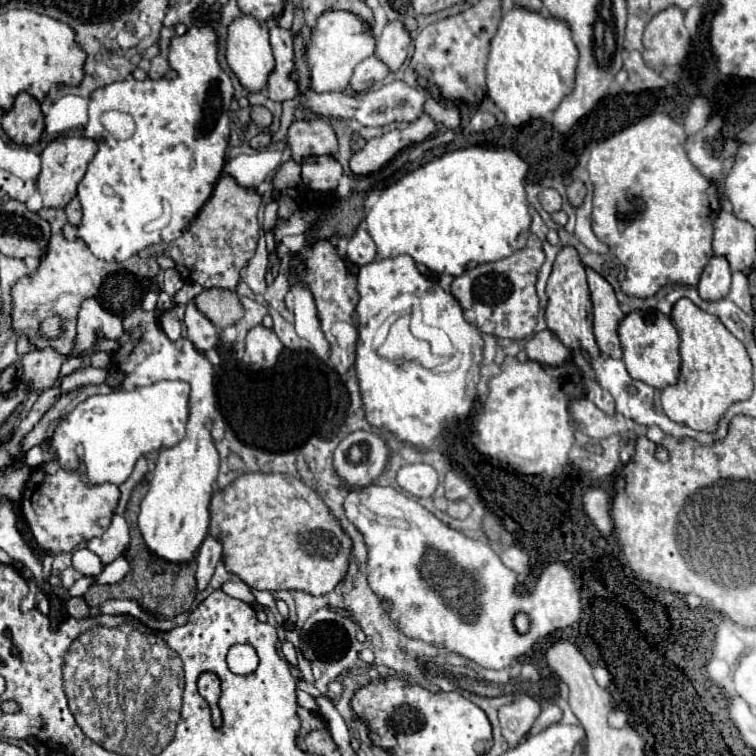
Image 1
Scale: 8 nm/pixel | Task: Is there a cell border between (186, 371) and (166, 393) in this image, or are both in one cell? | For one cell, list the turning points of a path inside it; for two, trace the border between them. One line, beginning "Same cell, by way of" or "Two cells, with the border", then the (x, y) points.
Two cells, with the border (118, 390), (132, 391), (139, 387), (152, 387), (161, 382), (189, 384), (189, 416), (184, 439), (180, 440), (175, 446), (163, 447), (156, 453)

